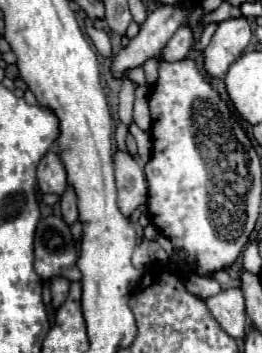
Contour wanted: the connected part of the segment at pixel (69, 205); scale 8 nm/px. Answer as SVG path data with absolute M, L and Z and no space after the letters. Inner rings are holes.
M67 187L67 191L61 197L61 213L63 213L65 223L73 225L77 221L77 199L71 187Z

